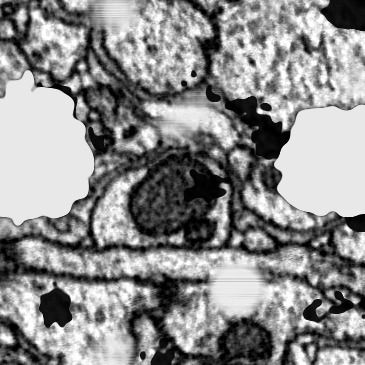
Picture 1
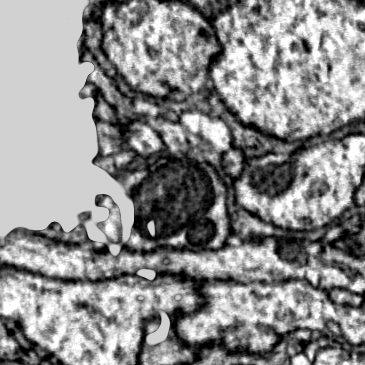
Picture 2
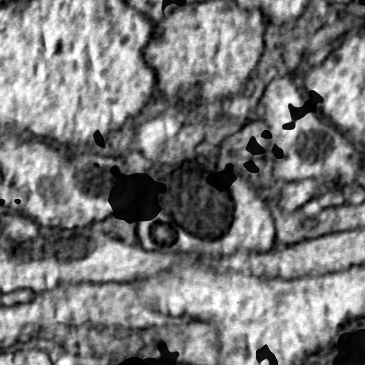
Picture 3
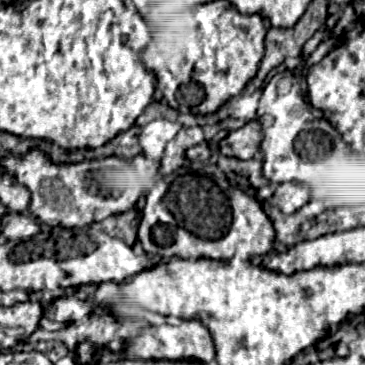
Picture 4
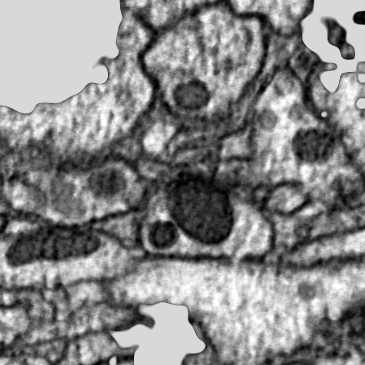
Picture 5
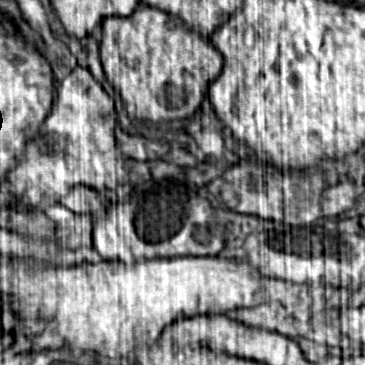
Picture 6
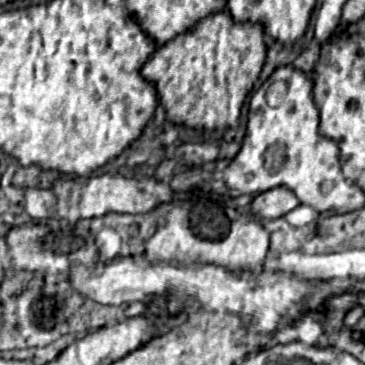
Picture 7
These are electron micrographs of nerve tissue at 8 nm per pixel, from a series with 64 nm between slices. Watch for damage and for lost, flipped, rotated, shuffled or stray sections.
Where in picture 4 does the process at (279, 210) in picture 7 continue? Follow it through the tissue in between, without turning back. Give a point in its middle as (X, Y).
(287, 198)

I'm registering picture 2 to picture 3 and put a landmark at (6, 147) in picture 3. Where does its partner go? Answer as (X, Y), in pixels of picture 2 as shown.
(358, 147)

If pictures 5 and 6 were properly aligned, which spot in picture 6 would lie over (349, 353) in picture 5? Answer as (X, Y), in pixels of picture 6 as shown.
(15, 353)

